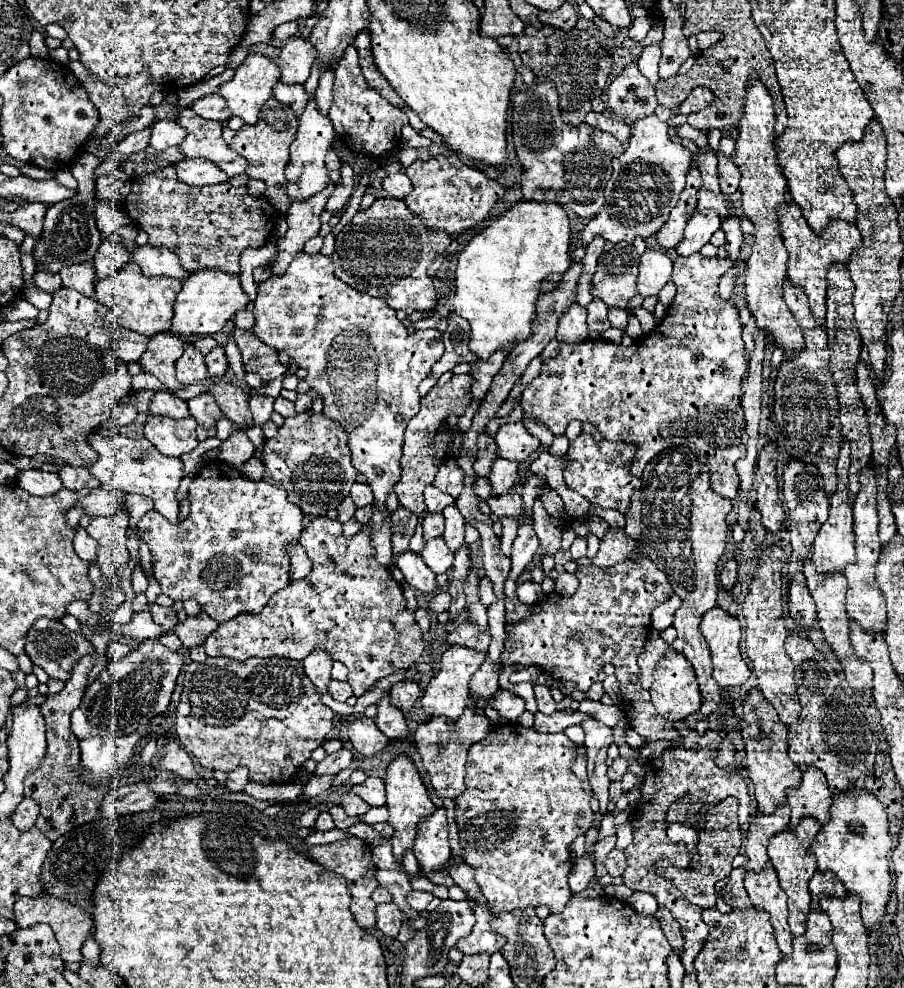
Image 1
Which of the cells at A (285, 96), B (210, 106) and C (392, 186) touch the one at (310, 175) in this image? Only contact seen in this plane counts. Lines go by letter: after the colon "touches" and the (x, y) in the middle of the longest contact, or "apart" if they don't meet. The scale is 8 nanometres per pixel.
A: touches (304, 108)
B: apart
C: apart

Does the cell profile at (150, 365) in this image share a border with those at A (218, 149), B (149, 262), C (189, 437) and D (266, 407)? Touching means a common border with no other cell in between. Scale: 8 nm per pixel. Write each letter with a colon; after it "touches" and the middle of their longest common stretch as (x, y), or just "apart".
A: apart
B: apart
C: apart
D: apart

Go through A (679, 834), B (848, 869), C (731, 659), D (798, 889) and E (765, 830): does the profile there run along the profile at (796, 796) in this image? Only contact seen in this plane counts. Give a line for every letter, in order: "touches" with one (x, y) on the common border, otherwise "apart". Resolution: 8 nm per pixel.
A: apart
B: touches (829, 810)
C: apart
D: touches (803, 817)
E: touches (790, 812)

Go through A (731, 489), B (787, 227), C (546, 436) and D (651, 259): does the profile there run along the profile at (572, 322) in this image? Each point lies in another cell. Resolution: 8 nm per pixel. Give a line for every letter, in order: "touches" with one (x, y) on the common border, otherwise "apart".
A: touches (573, 343)
B: apart
C: apart
D: apart

